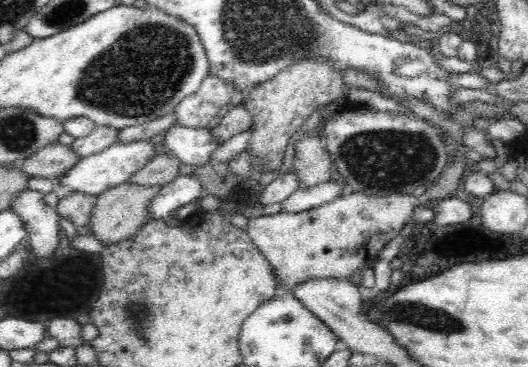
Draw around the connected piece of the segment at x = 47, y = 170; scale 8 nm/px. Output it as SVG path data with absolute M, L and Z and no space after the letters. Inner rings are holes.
M54 141L17 164L28 175L28 178L48 178L50 180L68 172L72 166L78 164L80 159L80 155L70 145L66 146Z

